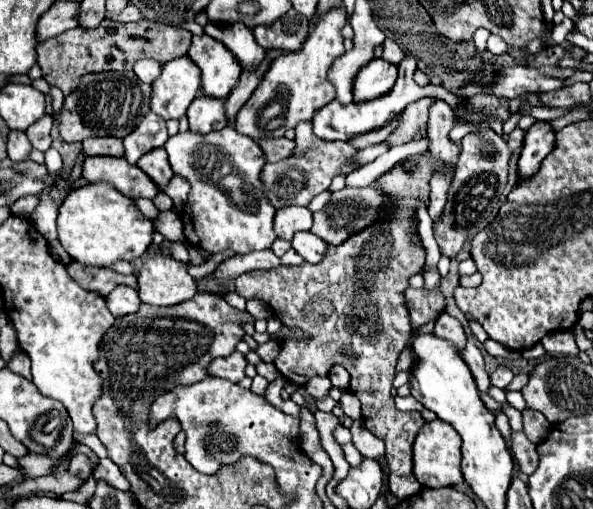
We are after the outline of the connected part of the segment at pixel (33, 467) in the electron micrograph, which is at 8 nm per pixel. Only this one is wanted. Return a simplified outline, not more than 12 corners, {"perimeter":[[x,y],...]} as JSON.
{"perimeter":[[26,455],[20,467],[28,477],[50,475],[62,459]]}

